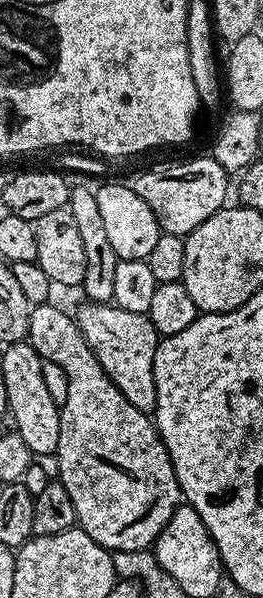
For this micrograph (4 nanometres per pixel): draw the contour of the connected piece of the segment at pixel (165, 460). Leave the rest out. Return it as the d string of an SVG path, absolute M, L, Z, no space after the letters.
M48 301L32 306L26 342L30 343L44 363L59 365L68 379L68 393L59 409L61 437L54 454L54 458L59 459L58 482L65 485L73 500L78 526L89 533L93 541L112 553L150 548L161 529L165 529L169 517L173 517L181 505L181 492L173 461L148 412L137 409L137 405L129 405L125 393L121 393L105 369L101 369L101 361L97 361L93 349L89 349L74 314L70 310L62 311L53 304Z

